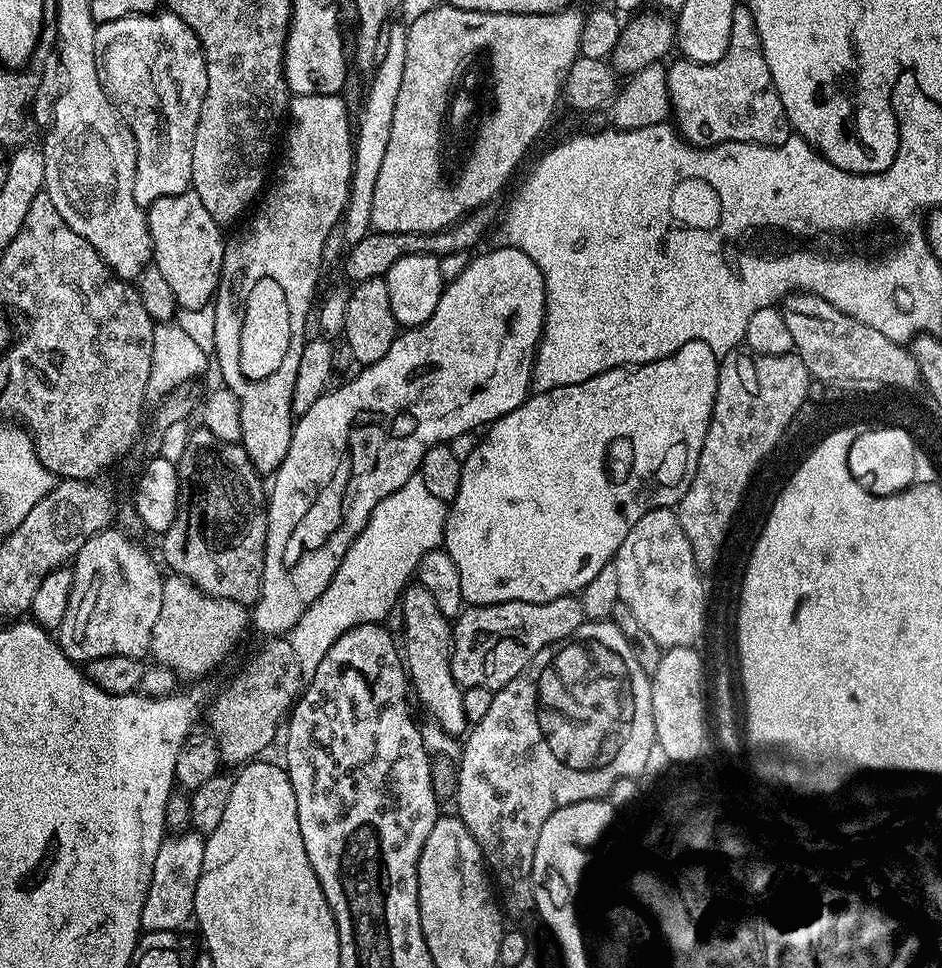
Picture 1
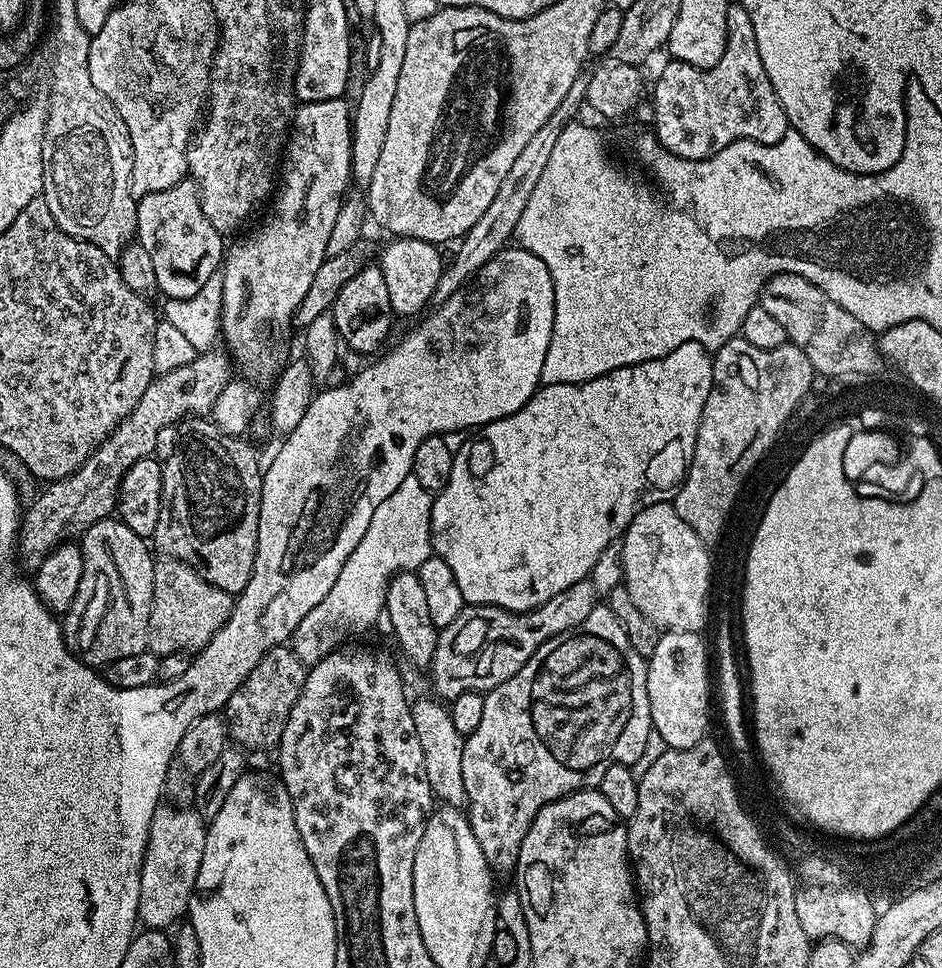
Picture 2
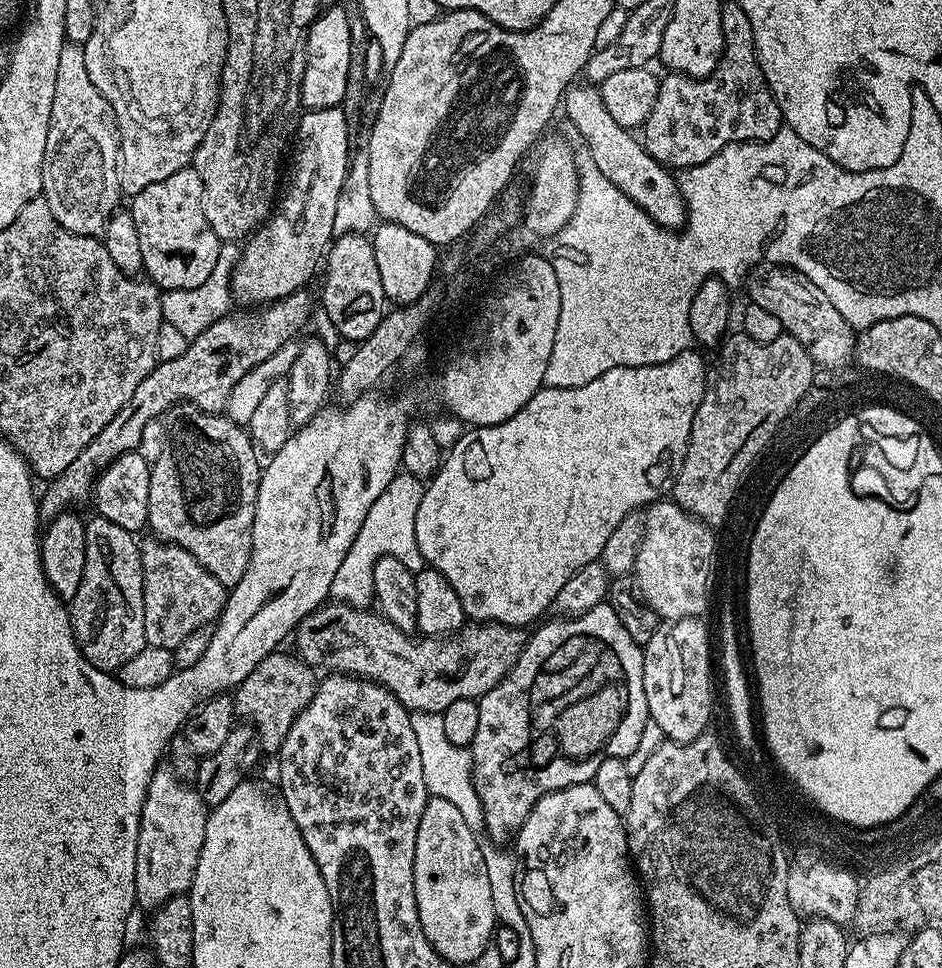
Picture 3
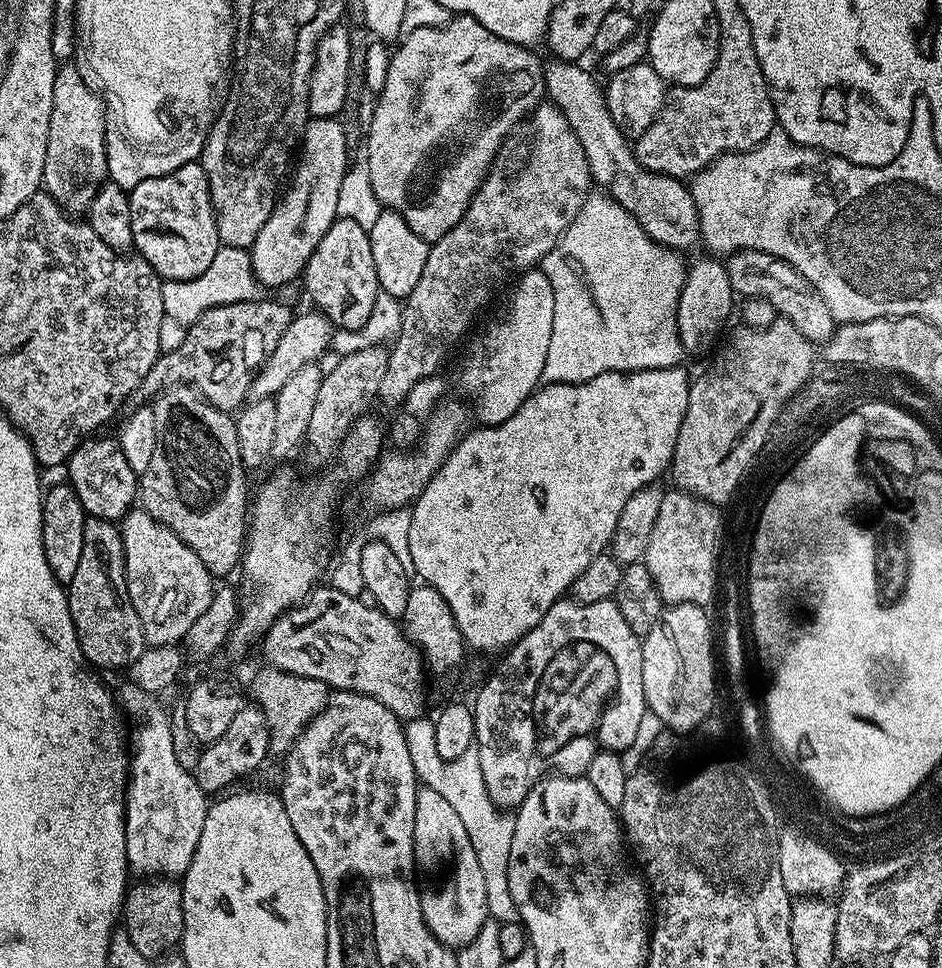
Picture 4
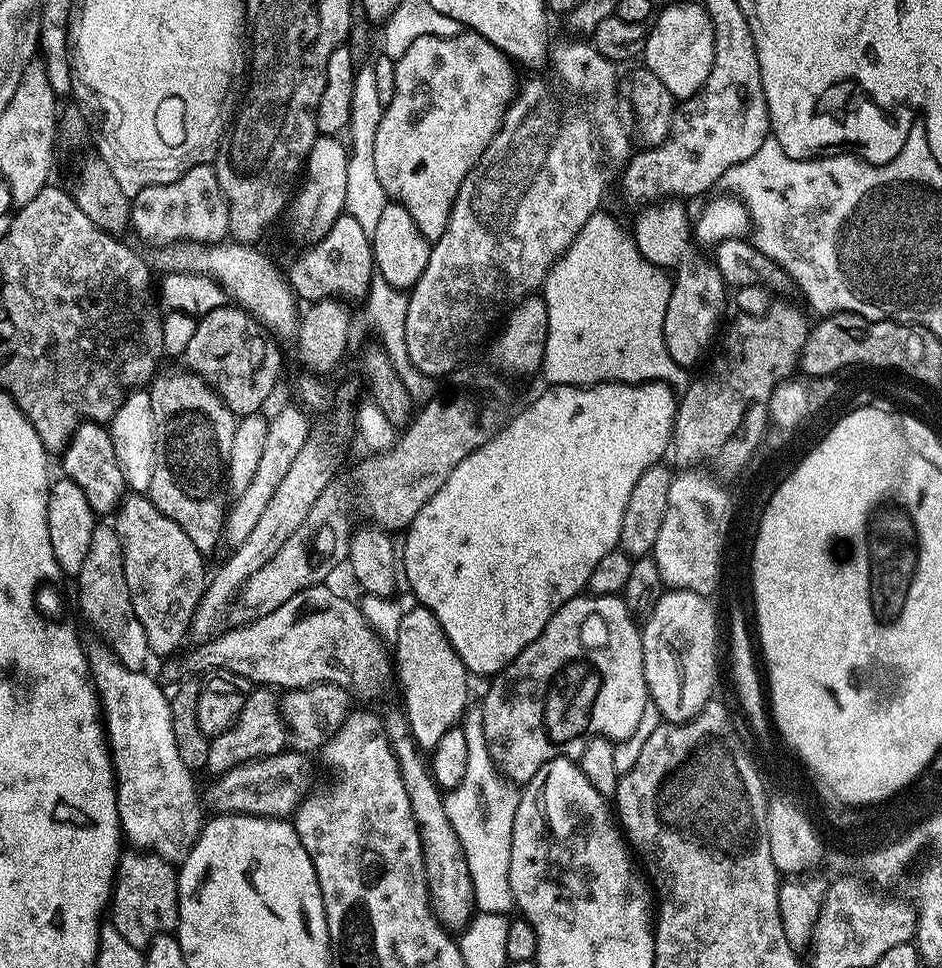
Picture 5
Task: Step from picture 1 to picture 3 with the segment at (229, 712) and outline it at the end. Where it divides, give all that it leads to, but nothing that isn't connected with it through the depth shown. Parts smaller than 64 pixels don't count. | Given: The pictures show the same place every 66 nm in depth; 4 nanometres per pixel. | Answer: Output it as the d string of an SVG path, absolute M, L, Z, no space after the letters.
M292 654L279 655L265 656L262 662L258 662L256 669L240 681L234 696L237 717L246 718L247 723L256 730L261 749L272 754L279 753L296 715L307 706L310 698L314 698L318 683L317 673L303 660Z

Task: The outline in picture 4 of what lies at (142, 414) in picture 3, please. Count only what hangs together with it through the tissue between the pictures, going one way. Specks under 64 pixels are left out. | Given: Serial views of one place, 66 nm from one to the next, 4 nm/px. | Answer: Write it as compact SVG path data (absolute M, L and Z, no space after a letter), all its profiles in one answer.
M255 298L239 301L237 304L220 305L210 309L193 324L187 325L188 333L178 346L178 350L165 352L154 362L150 374L140 383L139 395L155 398L173 386L192 386L198 389L201 396L218 410L232 414L249 399L250 389L264 360L274 353L278 340L286 331L290 313L280 304L271 304L268 300Z

